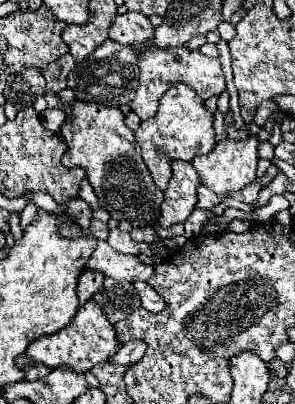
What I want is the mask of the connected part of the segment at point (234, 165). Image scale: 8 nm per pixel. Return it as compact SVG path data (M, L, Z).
M254 136L240 140L240 142L226 138L226 140L218 142L210 154L198 156L192 160L194 170L200 174L200 182L204 186L208 186L212 192L216 192L218 196L228 196L230 192L242 190L244 186L254 182L256 164L258 164L258 140Z

